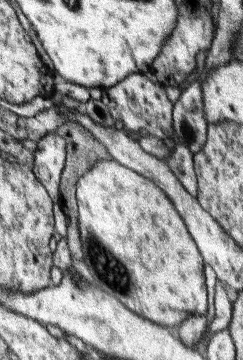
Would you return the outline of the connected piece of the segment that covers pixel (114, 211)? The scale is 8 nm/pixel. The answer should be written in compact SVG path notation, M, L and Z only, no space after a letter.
M97 161L77 181L77 227L83 249L83 263L93 275L95 287L119 301L125 309L173 331L187 317L203 317L207 311L207 287L205 265L189 231L183 225L181 215L169 201L169 197L149 179L119 165L117 161Z

